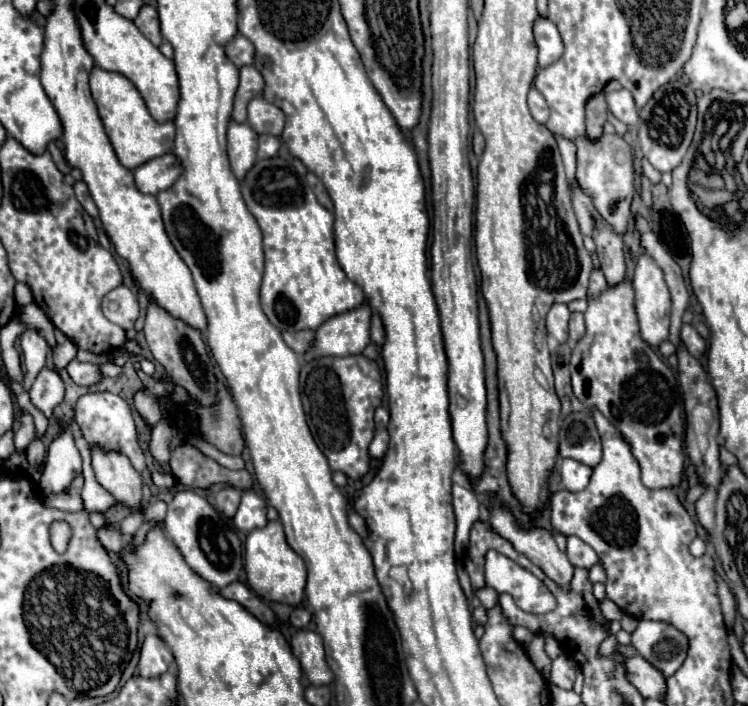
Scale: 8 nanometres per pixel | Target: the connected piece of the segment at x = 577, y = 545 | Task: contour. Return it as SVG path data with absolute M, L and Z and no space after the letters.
M568 536L566 556L568 556L570 564L572 566L578 566L578 568L592 568L598 562L596 552L586 542L582 542L576 536Z

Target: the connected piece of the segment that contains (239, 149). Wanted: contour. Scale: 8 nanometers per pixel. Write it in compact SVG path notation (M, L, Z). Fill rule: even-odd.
M230 120L228 126L228 156L232 164L232 172L238 180L244 178L244 172L252 168L256 160L256 140L258 134L250 128L248 122L234 122Z

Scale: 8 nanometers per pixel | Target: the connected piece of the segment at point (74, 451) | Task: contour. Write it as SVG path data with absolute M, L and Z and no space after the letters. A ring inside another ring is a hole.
M64 428L62 434L50 444L42 480L40 480L40 490L44 494L54 494L54 492L68 492L70 484L76 476L82 472L82 458L78 448L74 446L72 434Z

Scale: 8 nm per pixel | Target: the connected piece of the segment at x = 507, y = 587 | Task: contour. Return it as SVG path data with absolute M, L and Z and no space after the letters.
M500 552L486 554L486 586L492 586L498 594L508 592L520 608L532 614L556 608L556 598L544 582L506 556L500 556Z

